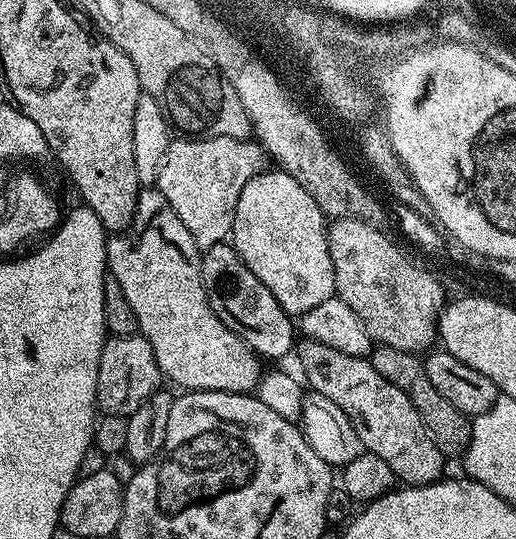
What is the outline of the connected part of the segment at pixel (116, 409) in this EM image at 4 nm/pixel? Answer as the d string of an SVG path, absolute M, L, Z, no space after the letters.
M137 333L105 338L102 357L98 361L98 385L96 386L96 406L106 415L132 415L146 397L161 390L162 376L160 366L150 349L150 341Z

